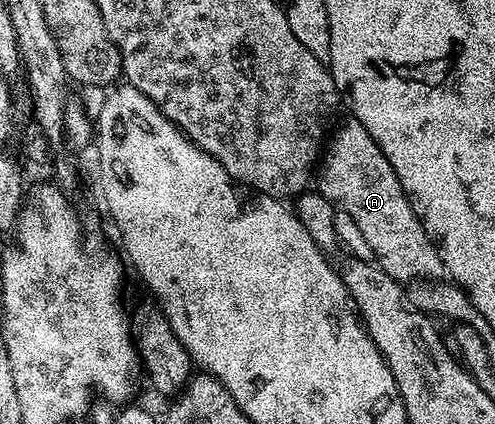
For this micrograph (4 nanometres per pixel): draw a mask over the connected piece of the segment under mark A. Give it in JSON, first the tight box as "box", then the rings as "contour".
{"box":[317,118,445,283],"contour":[[[347,118],[336,133],[331,134],[319,175],[317,190],[352,219],[374,253],[375,264],[386,274],[403,283],[436,281],[445,274],[438,246],[423,227],[422,220],[415,215],[387,156],[359,120]]]}

